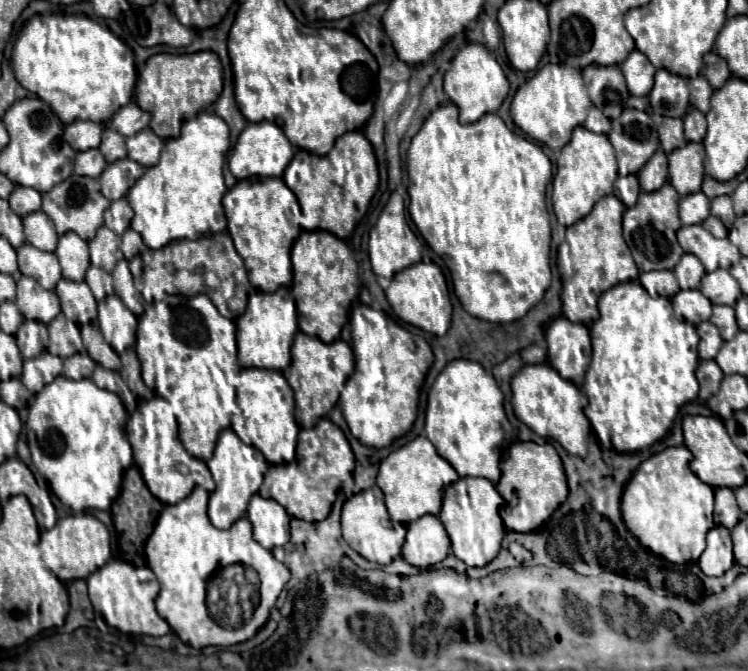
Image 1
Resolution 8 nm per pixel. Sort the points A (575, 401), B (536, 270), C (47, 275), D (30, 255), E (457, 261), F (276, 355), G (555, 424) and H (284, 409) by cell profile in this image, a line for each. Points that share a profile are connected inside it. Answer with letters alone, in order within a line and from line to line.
A G
B E
C D
F
H

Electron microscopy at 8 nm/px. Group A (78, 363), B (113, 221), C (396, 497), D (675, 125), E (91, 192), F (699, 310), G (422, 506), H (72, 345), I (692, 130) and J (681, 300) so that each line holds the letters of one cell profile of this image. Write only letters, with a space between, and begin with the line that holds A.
A
B
C G
D
E
F J
H
I

